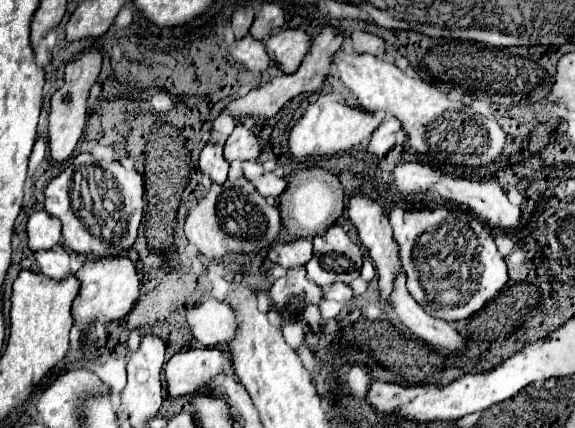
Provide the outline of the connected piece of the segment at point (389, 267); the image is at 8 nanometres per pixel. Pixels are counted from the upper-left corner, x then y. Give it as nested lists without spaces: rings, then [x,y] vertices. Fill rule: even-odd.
[[[352,195],[350,197],[348,215],[350,215],[352,223],[358,229],[362,245],[366,245],[366,249],[368,249],[374,265],[376,265],[378,287],[380,287],[380,303],[382,303],[384,309],[392,309],[388,305],[388,293],[392,293],[392,281],[396,281],[396,273],[402,273],[402,267],[400,267],[400,249],[396,245],[396,239],[392,237],[392,229],[390,229],[388,217],[384,215],[384,211],[382,211],[382,207],[378,203],[374,203],[372,199],[362,197],[362,195]]]

